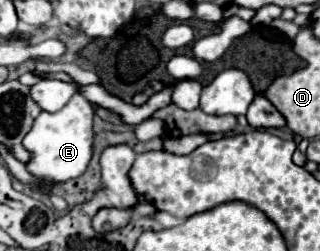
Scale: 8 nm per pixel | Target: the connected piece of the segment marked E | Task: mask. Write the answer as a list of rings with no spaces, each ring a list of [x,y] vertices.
[[[73,94],[73,98],[59,112],[41,112],[33,122],[31,132],[25,136],[25,148],[33,154],[27,170],[55,182],[67,182],[81,176],[93,156],[93,114],[91,102],[87,102],[81,94]]]

